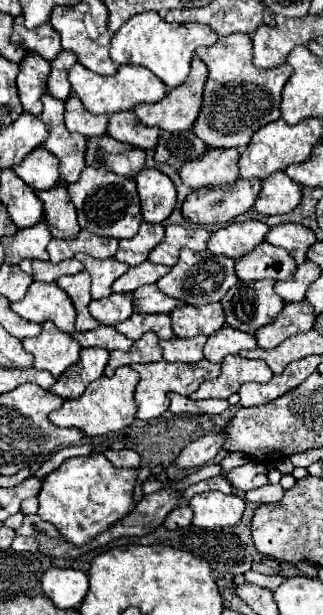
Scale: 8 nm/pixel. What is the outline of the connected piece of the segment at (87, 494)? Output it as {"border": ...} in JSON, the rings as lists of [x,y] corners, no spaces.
{"border":[[[104,454],[68,458],[58,470],[44,478],[38,494],[42,520],[56,526],[60,536],[74,546],[86,546],[100,532],[106,532],[112,524],[128,516],[134,510],[134,486],[138,482],[138,470],[120,470]]]}

